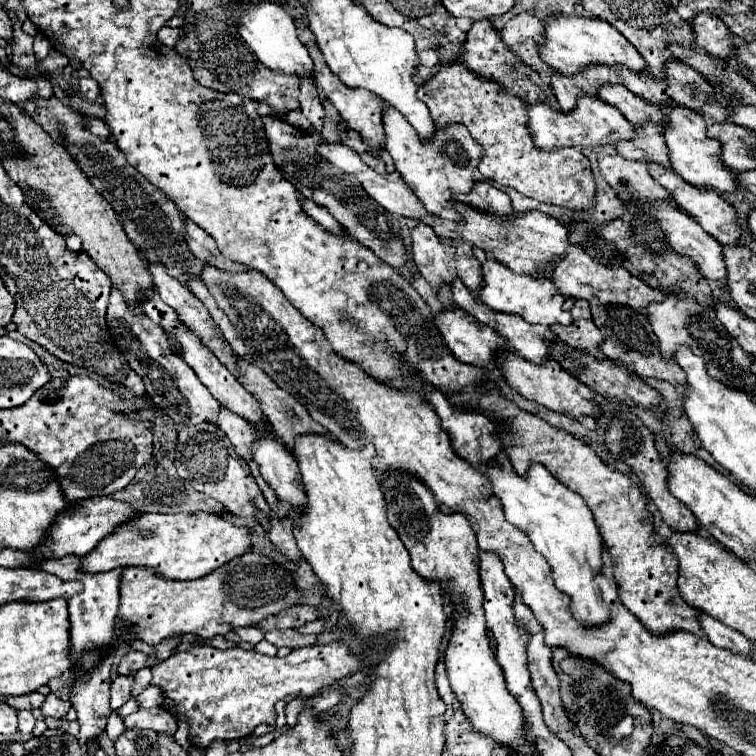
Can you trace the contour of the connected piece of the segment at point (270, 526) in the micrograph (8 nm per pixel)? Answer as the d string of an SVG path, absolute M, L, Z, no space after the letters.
M268 520L268 524L264 526L270 540L274 542L274 546L288 558L288 560L298 560L302 554L296 546L296 540L292 536L292 520Z

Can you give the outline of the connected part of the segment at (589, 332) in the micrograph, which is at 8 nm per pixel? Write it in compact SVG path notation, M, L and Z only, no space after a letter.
M574 298L574 306L572 306L570 312L572 312L572 324L570 326L556 324L556 326L550 326L550 330L564 344L568 344L572 348L586 350L588 354L592 354L596 358L604 358L604 354L598 348L598 344L602 342L602 334L600 334L600 330L592 322L588 302Z

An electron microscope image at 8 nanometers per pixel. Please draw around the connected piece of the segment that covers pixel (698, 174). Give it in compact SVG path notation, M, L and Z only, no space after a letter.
M660 106L660 110L666 116L666 124L660 128L668 146L672 170L694 186L716 188L720 192L734 192L738 186L736 176L732 174L732 170L726 170L720 158L720 144L716 140L706 138L706 120L684 106Z

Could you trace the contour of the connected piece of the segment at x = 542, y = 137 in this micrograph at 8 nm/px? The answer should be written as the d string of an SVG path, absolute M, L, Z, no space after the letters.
M582 94L576 100L576 108L570 112L552 110L544 102L526 104L526 110L528 110L528 130L532 134L532 140L538 148L544 150L554 150L564 146L586 146L586 148L604 144L612 146L618 140L628 140L634 136L634 126L624 118L624 114L616 106L610 106L596 96Z

